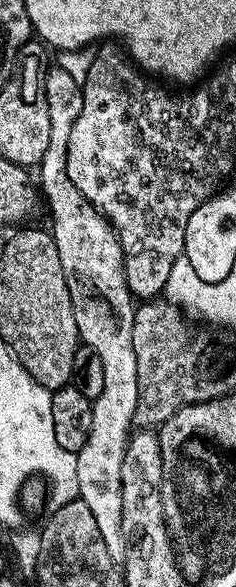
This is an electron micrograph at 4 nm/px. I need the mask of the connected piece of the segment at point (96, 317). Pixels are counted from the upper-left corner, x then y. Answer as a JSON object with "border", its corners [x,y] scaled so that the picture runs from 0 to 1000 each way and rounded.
{"border":[[[242,109],[220,111],[212,119],[216,114],[178,128],[212,220],[203,257],[157,283],[161,308],[191,351],[199,344],[216,356],[208,390],[233,404],[242,436],[258,436],[258,457],[284,472],[335,581],[356,589],[386,589],[394,600],[428,606],[445,634],[445,661],[428,661],[428,675],[394,680],[386,688],[394,729],[377,729],[377,750],[360,750],[360,763],[318,775],[326,818],[314,828],[335,835],[347,855],[377,859],[377,872],[394,872],[411,886],[411,901],[428,905],[428,920],[445,920],[445,934],[462,934],[475,952],[504,954],[538,940],[513,872],[513,790],[564,739],[564,714],[589,687],[581,606],[564,593],[564,545],[581,521],[530,477],[504,407],[453,373],[335,332],[284,303],[284,233],[352,169],[343,143]]]}

